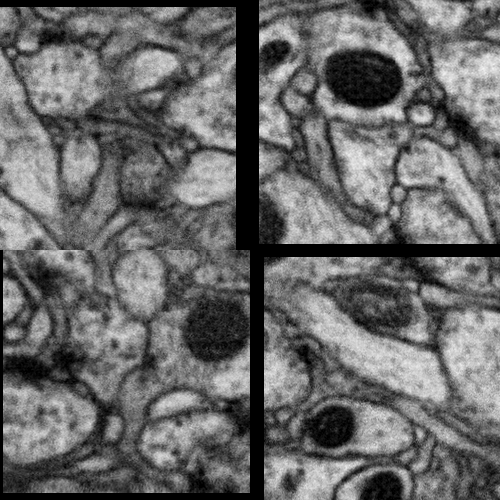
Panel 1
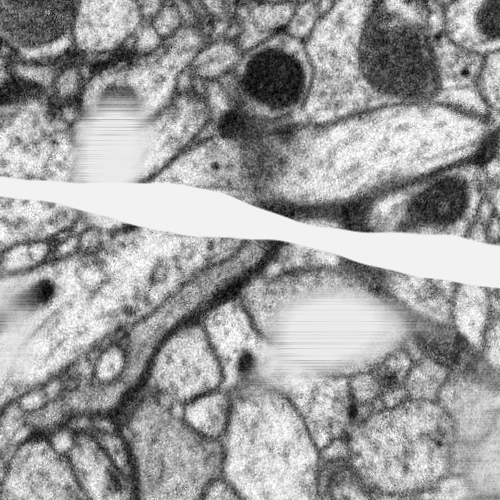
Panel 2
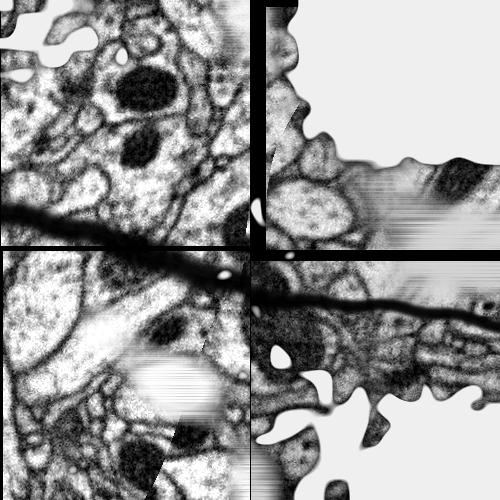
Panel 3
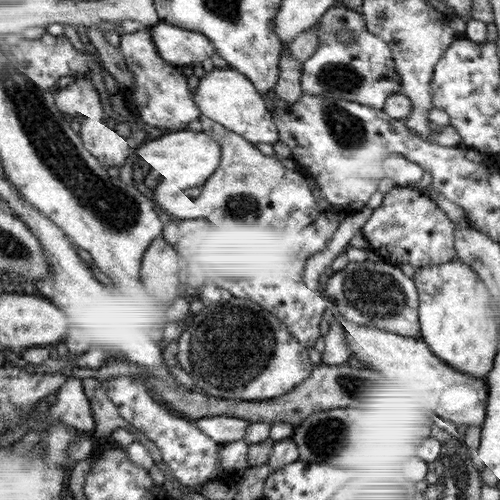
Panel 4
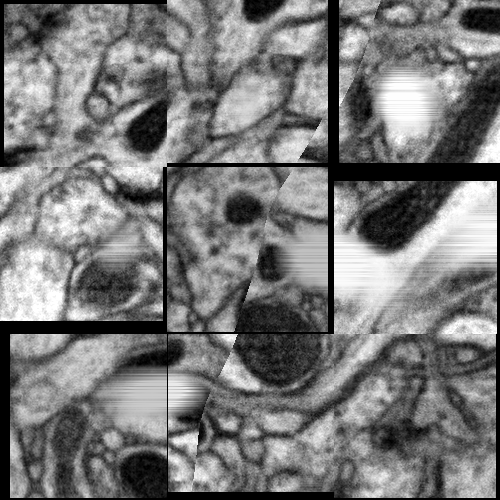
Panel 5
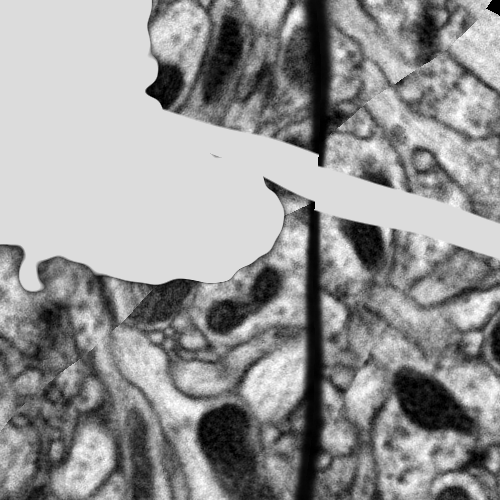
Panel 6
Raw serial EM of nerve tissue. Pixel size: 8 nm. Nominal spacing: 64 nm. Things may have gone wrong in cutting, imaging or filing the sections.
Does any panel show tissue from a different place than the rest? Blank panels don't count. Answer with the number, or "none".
2

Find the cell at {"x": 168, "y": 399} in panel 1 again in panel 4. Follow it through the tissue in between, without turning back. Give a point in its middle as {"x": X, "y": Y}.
{"x": 225, "y": 430}

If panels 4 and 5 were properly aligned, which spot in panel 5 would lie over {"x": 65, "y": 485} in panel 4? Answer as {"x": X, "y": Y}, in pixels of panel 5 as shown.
{"x": 438, "y": 484}

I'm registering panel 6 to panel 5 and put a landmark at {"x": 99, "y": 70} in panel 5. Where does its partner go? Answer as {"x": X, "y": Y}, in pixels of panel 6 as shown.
{"x": 453, "y": 177}

